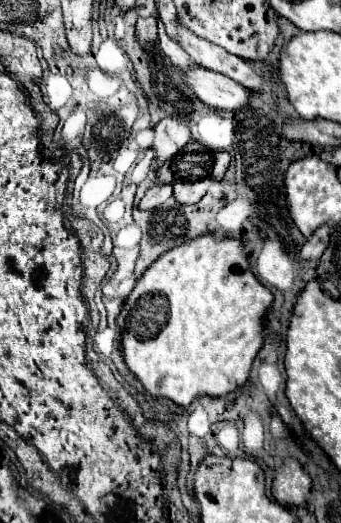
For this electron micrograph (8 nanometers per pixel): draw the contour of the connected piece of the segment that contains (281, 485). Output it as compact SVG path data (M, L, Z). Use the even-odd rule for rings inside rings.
M286 459L282 463L280 475L274 479L272 495L282 505L304 507L308 503L312 491L312 481L308 473L300 467L296 459Z

